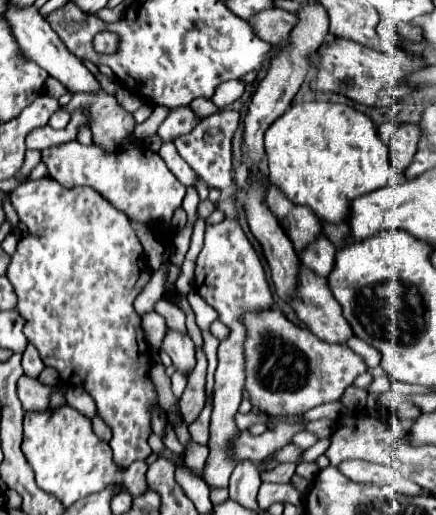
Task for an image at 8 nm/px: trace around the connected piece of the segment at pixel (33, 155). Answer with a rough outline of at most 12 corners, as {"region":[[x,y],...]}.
{"region":[[38,149],[26,151],[26,161],[16,177],[28,175],[40,163]]}

